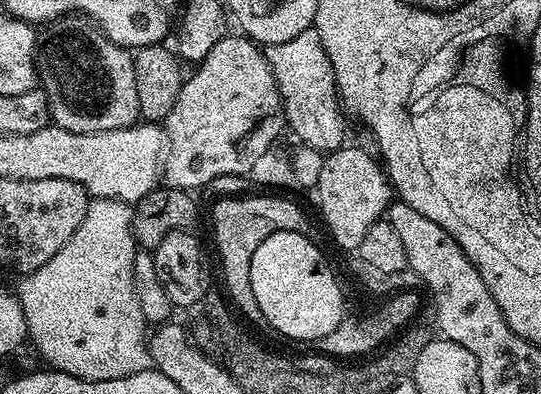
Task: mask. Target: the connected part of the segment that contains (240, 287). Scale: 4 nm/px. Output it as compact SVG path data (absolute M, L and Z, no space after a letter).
M242 195L239 199L222 199L214 207L214 247L218 250L218 263L222 266L222 279L226 282L226 291L235 303L237 314L254 319L254 323L262 323L264 313L260 312L260 305L256 305L256 297L252 293L252 253L260 249L261 243L268 241L272 233L300 233L307 234L306 215L290 199L282 195Z

